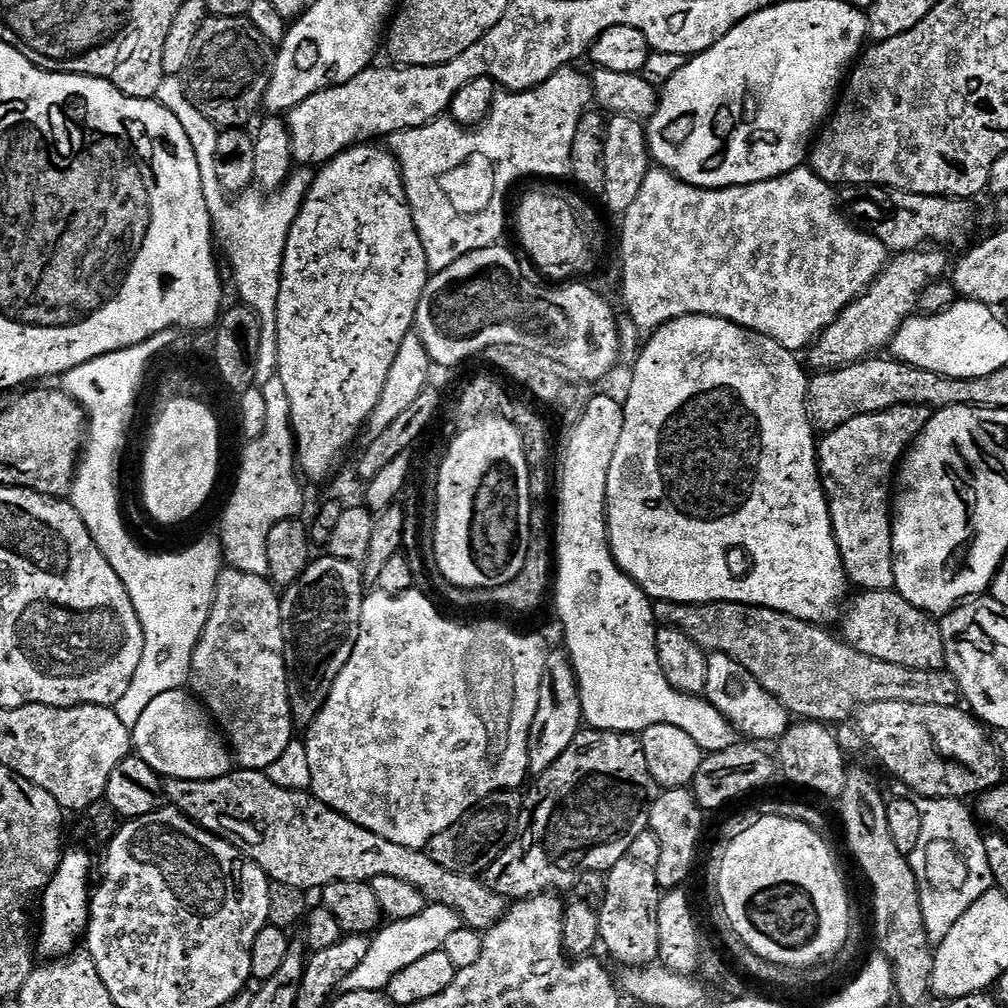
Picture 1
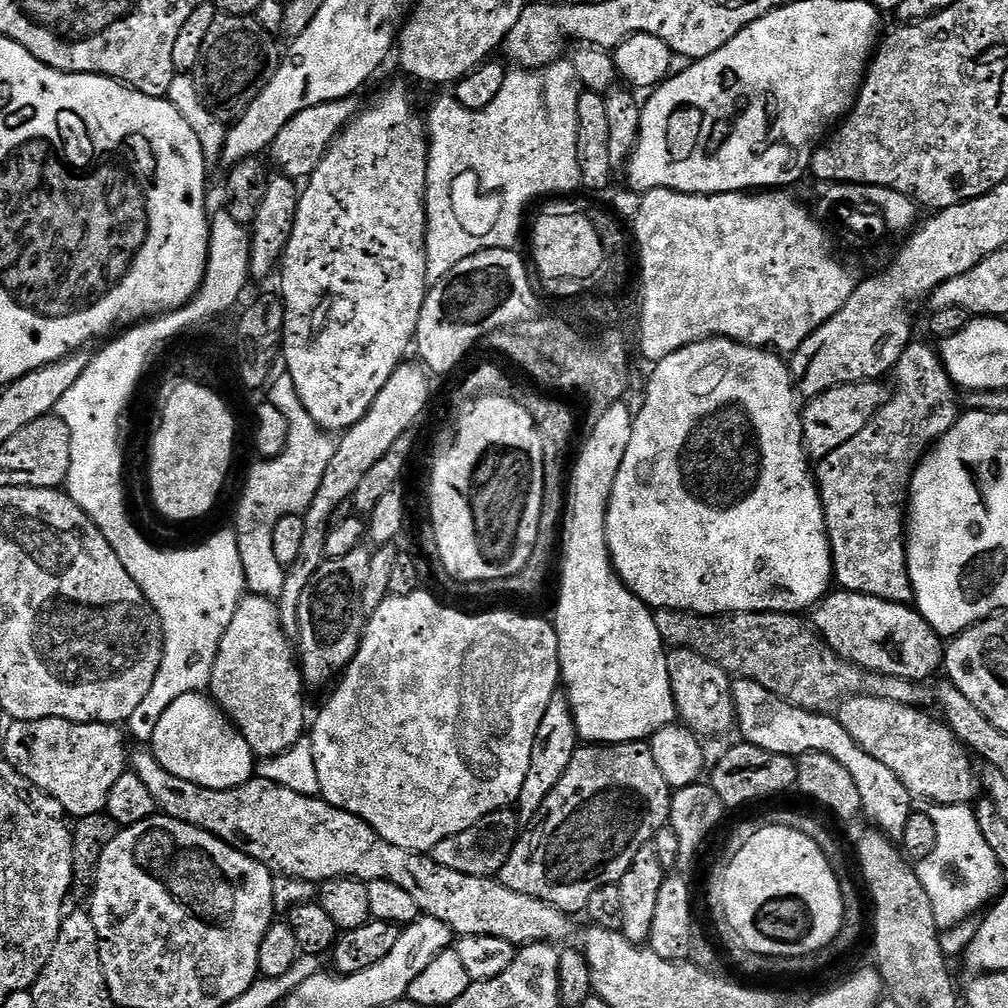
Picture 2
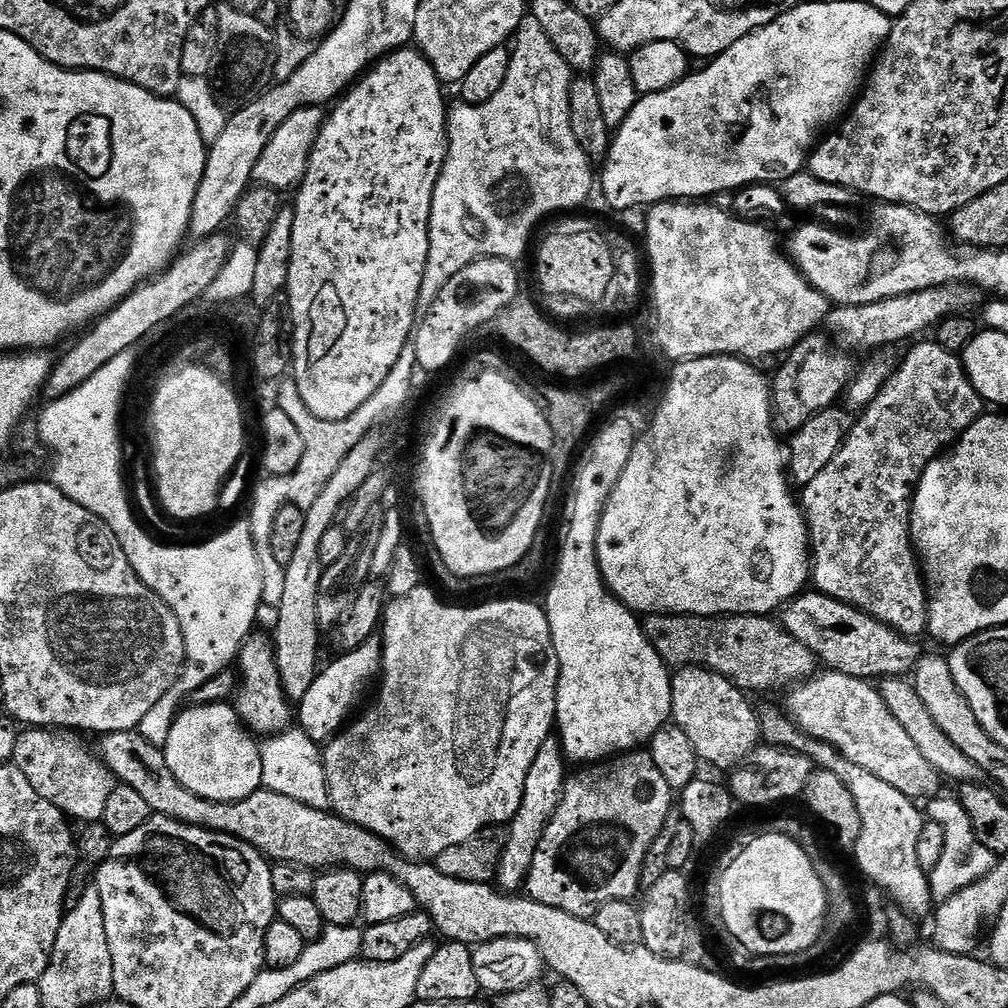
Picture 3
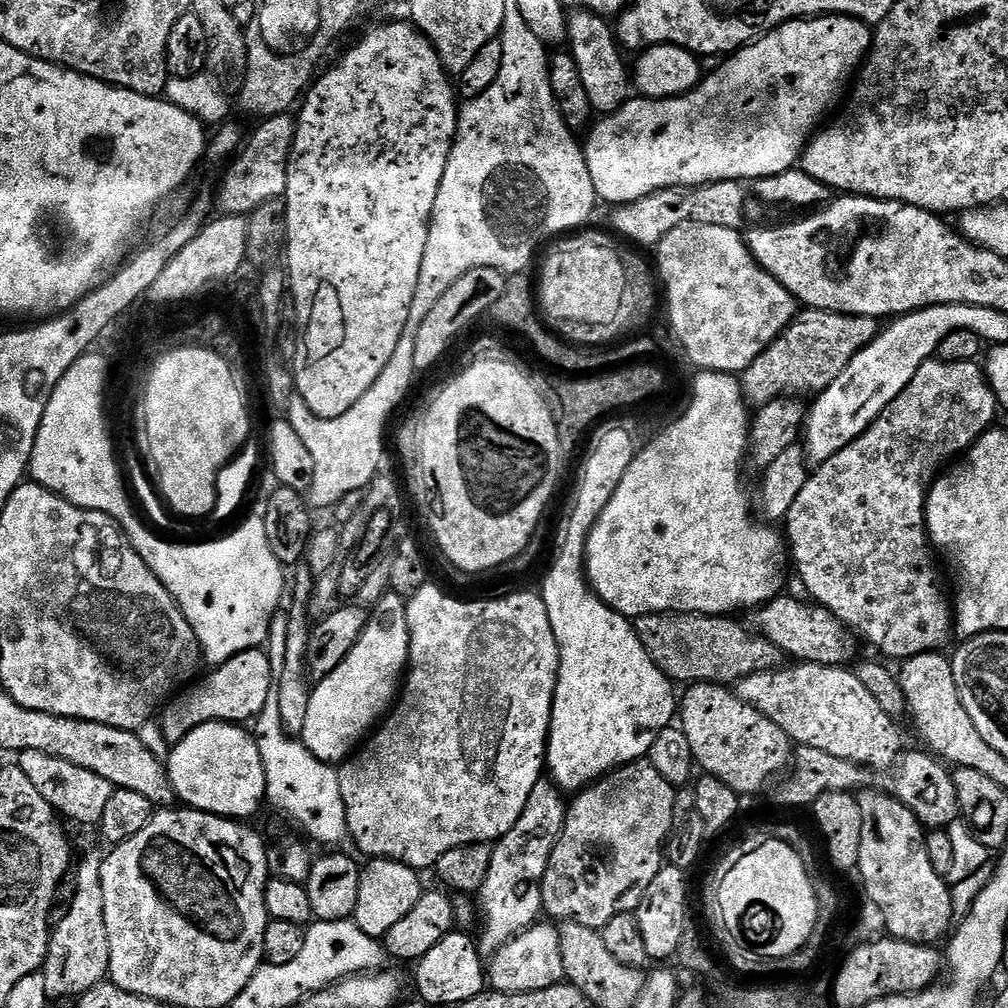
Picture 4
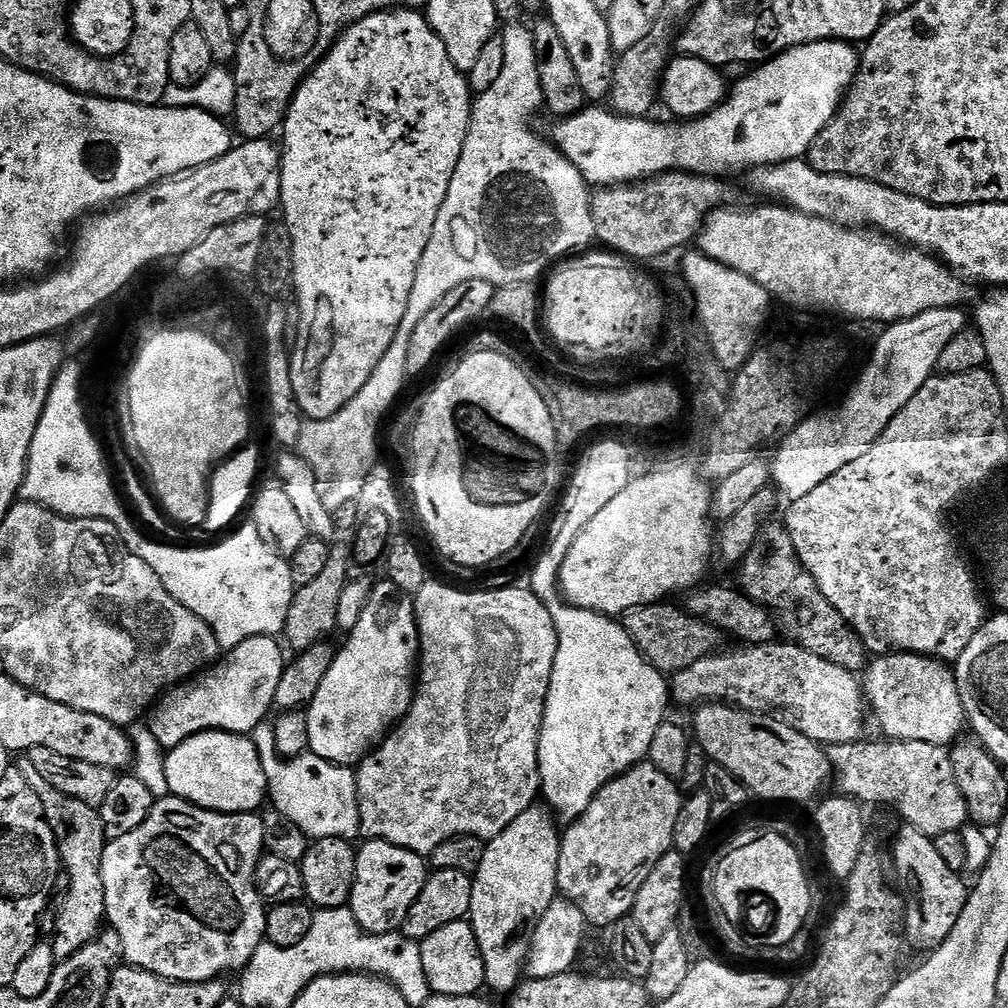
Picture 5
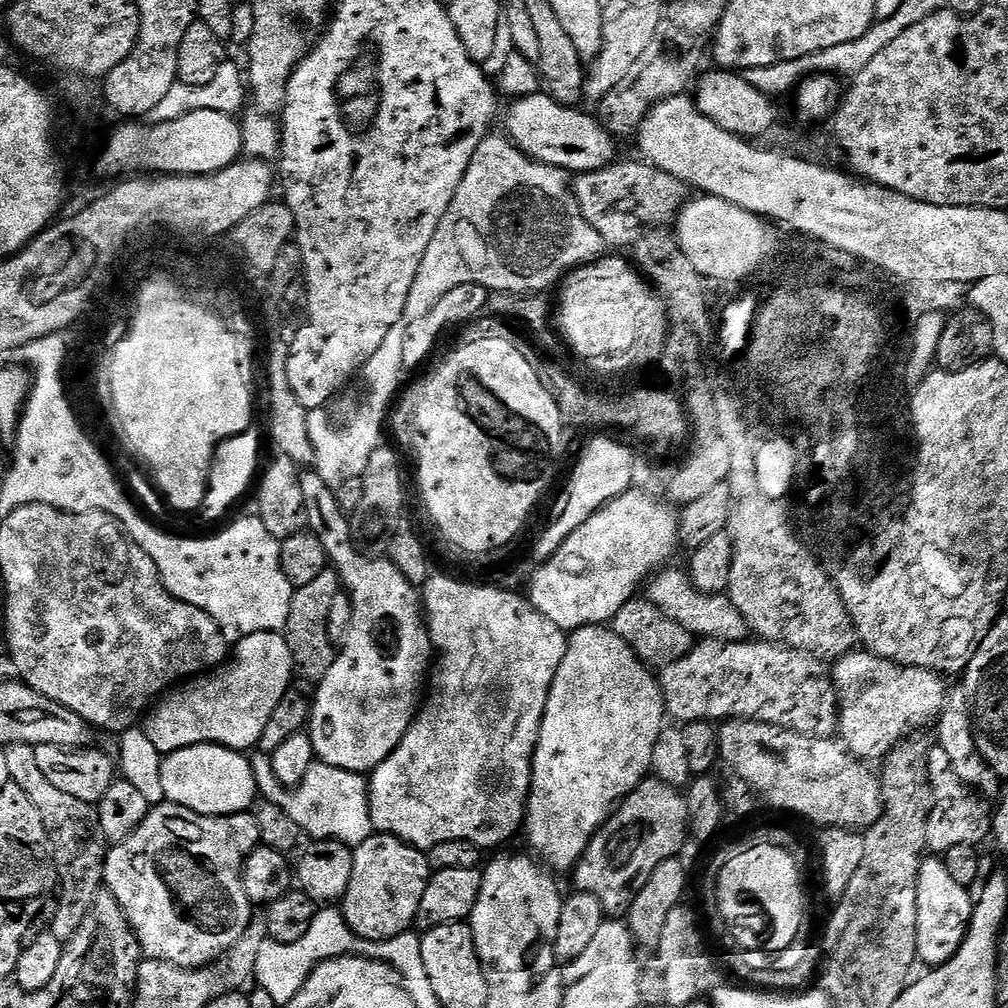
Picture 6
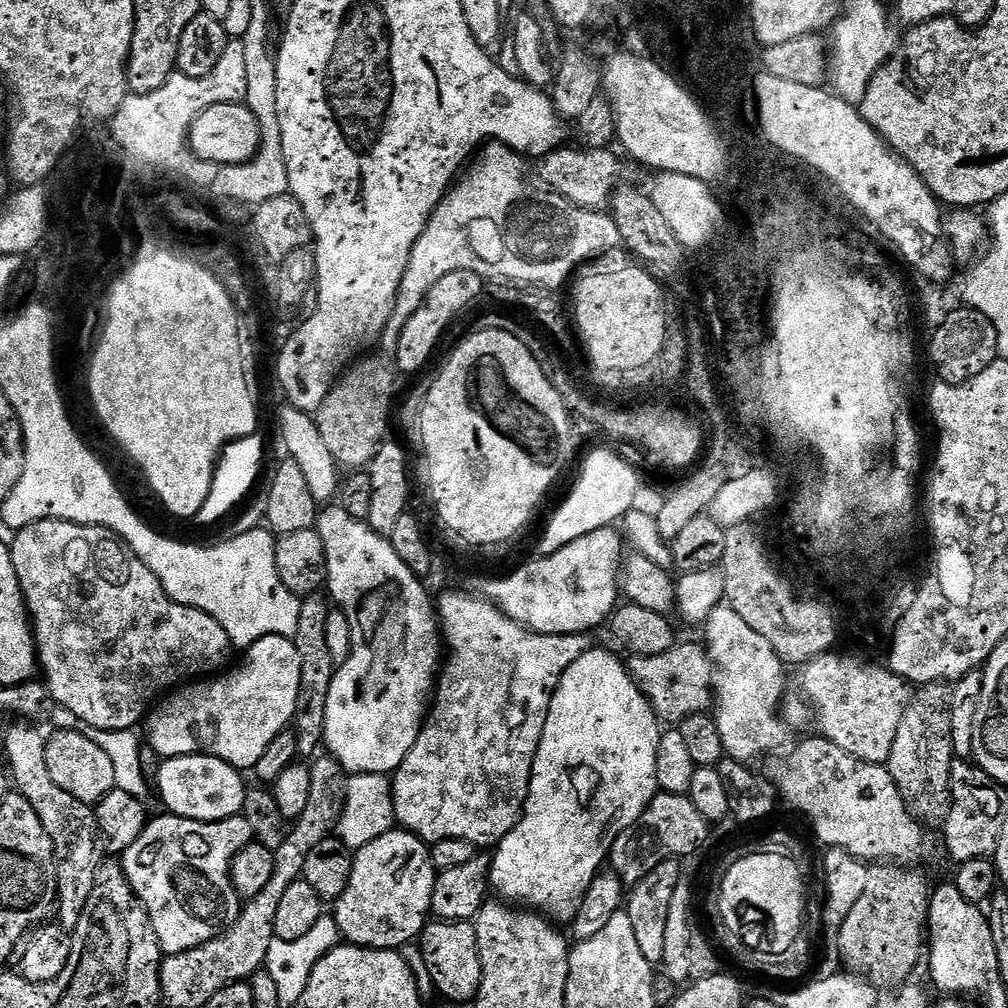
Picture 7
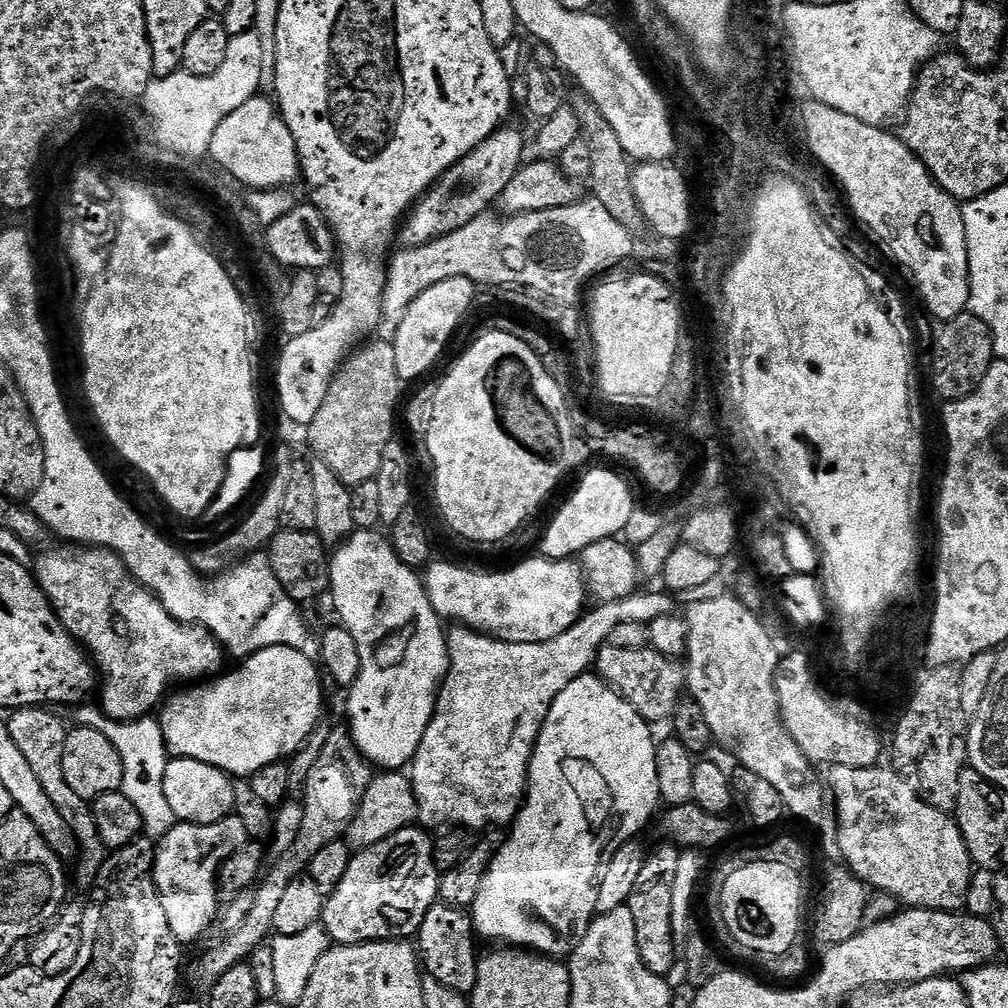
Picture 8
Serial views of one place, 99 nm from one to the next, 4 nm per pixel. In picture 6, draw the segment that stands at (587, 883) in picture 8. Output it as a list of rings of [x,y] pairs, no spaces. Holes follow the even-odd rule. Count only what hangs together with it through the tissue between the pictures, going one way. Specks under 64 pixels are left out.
[[[593,626],[590,628],[575,629],[568,636],[566,658],[562,658],[562,666],[558,666],[556,677],[554,678],[552,689],[546,702],[546,710],[544,711],[542,726],[540,727],[540,737],[536,743],[536,753],[532,759],[532,790],[528,794],[528,807],[526,809],[528,844],[533,848],[531,851],[549,869],[555,870],[557,873],[571,873],[575,869],[577,862],[582,858],[582,854],[587,850],[588,843],[594,839],[597,832],[600,831],[600,828],[607,822],[616,805],[624,797],[630,795],[645,780],[649,773],[651,773],[652,759],[654,758],[654,742],[658,742],[658,734],[665,726],[664,695],[660,689],[659,679],[654,675],[653,669],[649,665],[641,662],[634,654],[634,650],[630,650],[630,646],[626,646],[626,642],[622,642],[622,638],[618,638],[618,634],[614,634],[611,627]]]

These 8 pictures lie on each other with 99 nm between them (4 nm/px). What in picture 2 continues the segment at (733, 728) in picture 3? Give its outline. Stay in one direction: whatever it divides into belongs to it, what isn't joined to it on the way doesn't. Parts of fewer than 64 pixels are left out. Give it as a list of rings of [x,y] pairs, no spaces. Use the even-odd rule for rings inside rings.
[[[689,648],[671,649],[665,655],[665,662],[677,717],[685,727],[702,738],[722,734],[730,726],[733,727],[735,712],[729,673]]]

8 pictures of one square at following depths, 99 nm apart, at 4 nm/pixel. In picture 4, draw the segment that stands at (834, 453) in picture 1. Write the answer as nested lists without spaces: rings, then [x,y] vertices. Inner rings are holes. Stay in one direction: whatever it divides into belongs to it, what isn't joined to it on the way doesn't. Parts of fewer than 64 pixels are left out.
[[[939,358],[927,360],[918,370],[918,374],[914,374],[914,378],[910,378],[910,386],[906,386],[906,390],[902,390],[902,394],[898,394],[898,398],[894,398],[894,402],[890,402],[890,406],[886,406],[884,413],[858,439],[850,442],[850,446],[846,446],[846,450],[838,450],[838,454],[834,454],[834,458],[819,465],[809,475],[806,486],[802,486],[802,494],[798,494],[798,498],[794,498],[794,506],[790,506],[786,517],[786,525],[788,524],[786,544],[787,547],[788,544],[792,547],[792,560],[796,563],[796,572],[800,575],[805,590],[813,596],[809,597],[819,607],[834,614],[834,618],[843,622],[845,628],[855,633],[861,641],[864,639],[866,643],[873,644],[881,652],[881,654],[879,653],[881,657],[889,656],[889,658],[884,657],[889,661],[903,662],[927,652],[940,652],[943,649],[943,644],[948,639],[953,639],[954,612],[949,601],[948,604],[944,601],[944,592],[940,589],[940,576],[936,573],[935,562],[932,561],[934,549],[928,539],[928,527],[924,525],[924,507],[928,501],[928,490],[932,486],[932,481],[936,479],[941,469],[951,465],[957,458],[963,457],[964,453],[975,444],[976,439],[997,423],[996,412],[998,413],[996,395],[988,384],[985,369],[979,363],[946,362]]]

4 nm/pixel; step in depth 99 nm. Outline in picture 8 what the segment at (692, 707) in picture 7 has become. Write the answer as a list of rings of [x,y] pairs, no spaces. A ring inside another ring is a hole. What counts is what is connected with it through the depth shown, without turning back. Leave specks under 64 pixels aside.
[[[610,642],[601,648],[594,665],[595,675],[605,684],[615,688],[620,696],[642,714],[649,725],[657,726],[671,721],[676,703],[685,691],[685,665],[679,659],[664,656],[651,646],[623,648]]]

